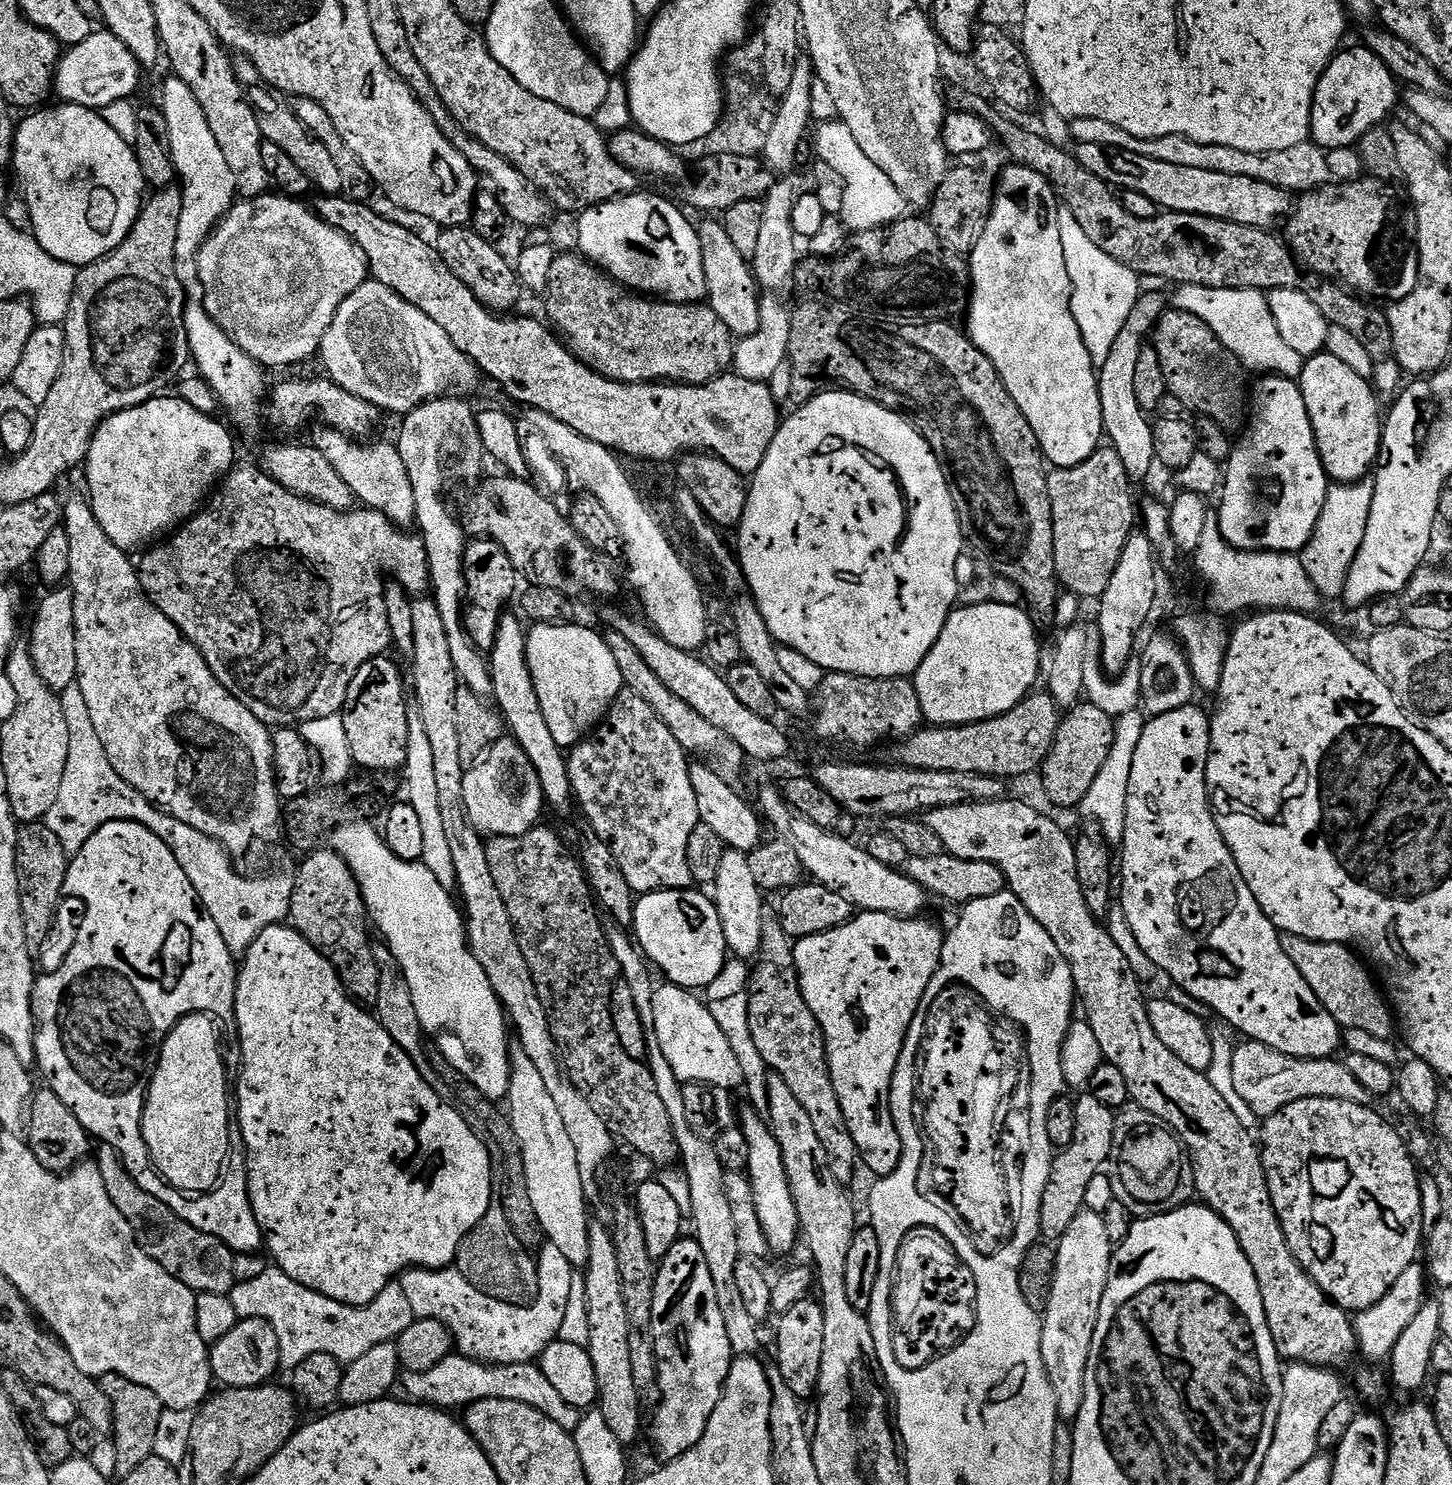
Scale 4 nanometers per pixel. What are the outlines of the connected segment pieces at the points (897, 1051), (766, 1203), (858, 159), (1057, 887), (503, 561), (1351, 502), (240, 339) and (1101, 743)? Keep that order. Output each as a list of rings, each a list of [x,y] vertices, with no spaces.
[[[860,912],[853,915],[840,928],[835,928],[822,934],[814,934],[810,938],[802,938],[795,941],[796,949],[796,969],[800,979],[800,989],[806,998],[806,1006],[814,1010],[814,1018],[818,1018],[820,1029],[824,1035],[824,1045],[828,1051],[828,1065],[830,1066],[830,1078],[834,1082],[834,1090],[838,1094],[838,1102],[842,1102],[842,1114],[846,1114],[846,1126],[850,1126],[850,1138],[854,1138],[854,1146],[859,1159],[873,1172],[873,1177],[879,1178],[894,1174],[902,1162],[902,1136],[898,1134],[898,1126],[894,1126],[892,1117],[892,1107],[890,1106],[890,1090],[892,1089],[892,1079],[894,1070],[898,1066],[898,1058],[902,1054],[902,1046],[908,1037],[910,1026],[914,1022],[914,1014],[918,1014],[918,1006],[926,994],[926,986],[934,978],[934,974],[940,965],[942,950],[944,949],[945,929],[942,930],[936,924],[931,924],[925,918],[905,918],[903,916],[891,916],[881,912]]]
[[[755,1111],[741,1115],[739,1127],[744,1130],[746,1146],[750,1146],[751,1158],[748,1160],[746,1175],[754,1190],[754,1206],[758,1206],[758,1222],[762,1222],[762,1230],[766,1230],[766,1242],[773,1253],[788,1252],[795,1246],[801,1235],[798,1206],[794,1204],[792,1187],[786,1176],[782,1146],[778,1146],[778,1138],[772,1133],[769,1121],[757,1115]]]
[[[839,119],[830,120],[819,125],[814,132],[814,152],[819,160],[826,163],[831,169],[838,170],[845,182],[845,197],[839,217],[847,231],[865,232],[893,224],[895,220],[903,220],[906,216],[906,205],[898,186],[866,158],[862,146],[858,146],[854,134],[850,134],[848,127]]]
[[[1011,798],[942,806],[932,809],[926,816],[930,830],[934,830],[938,838],[942,838],[942,846],[947,855],[998,865],[1004,871],[1007,891],[1019,896],[1022,906],[1030,910],[1034,922],[1038,922],[1038,926],[1042,926],[1042,930],[1046,930],[1046,934],[1054,938],[1054,946],[1062,950],[1062,958],[1066,958],[1072,971],[1078,1002],[1086,1008],[1086,1022],[1098,1037],[1098,1046],[1102,1046],[1105,1061],[1122,1070],[1131,1103],[1157,1116],[1161,1124],[1171,1128],[1183,1140],[1188,1155],[1192,1158],[1196,1196],[1232,1227],[1246,1258],[1250,1258],[1250,1266],[1254,1266],[1254,1278],[1258,1278],[1262,1306],[1266,1310],[1266,1322],[1281,1357],[1288,1362],[1339,1369],[1339,1364],[1346,1363],[1358,1352],[1356,1329],[1349,1313],[1339,1308],[1294,1258],[1286,1242],[1282,1222],[1270,1198],[1262,1148],[1257,1137],[1248,1132],[1242,1122],[1238,1122],[1234,1110],[1230,1110],[1226,1098],[1222,1098],[1222,1094],[1214,1090],[1207,1075],[1186,1066],[1186,1062],[1182,1062],[1182,1058],[1172,1053],[1158,1038],[1158,1034],[1154,1034],[1154,1026],[1148,1013],[1148,1000],[1140,989],[1143,988],[1142,981],[1134,974],[1134,970],[1130,970],[1126,954],[1118,950],[1118,942],[1114,942],[1107,927],[1102,926],[1094,914],[1090,914],[1090,906],[1086,906],[1086,898],[1082,898],[1082,886],[1078,882],[1078,862],[1073,837],[1068,837],[1054,820],[1051,815],[1040,814],[1033,807]]]
[[[483,538],[473,539],[464,546],[464,577],[466,578],[466,599],[464,602],[464,629],[470,634],[474,646],[491,650],[498,638],[500,617],[505,615],[508,603],[517,595],[518,573],[514,562],[498,546],[498,542]]]
[[[1368,478],[1358,480],[1354,484],[1333,483],[1329,487],[1326,506],[1322,506],[1322,518],[1318,518],[1318,526],[1310,542],[1303,552],[1299,553],[1310,580],[1325,601],[1339,601],[1344,595],[1350,566],[1362,546],[1362,538],[1366,538],[1366,522],[1370,518],[1373,498],[1374,483]]]
[[[265,194],[255,198],[244,198],[233,204],[232,209],[224,215],[216,229],[208,235],[208,240],[200,247],[196,256],[196,265],[200,275],[200,284],[204,288],[204,309],[210,314],[210,318],[231,340],[246,354],[250,354],[265,369],[284,368],[287,364],[300,364],[317,355],[320,351],[320,339],[330,330],[330,322],[334,322],[334,314],[338,314],[338,306],[358,290],[364,281],[369,279],[368,260],[364,251],[352,241],[346,234],[342,234],[316,215],[311,207],[308,208],[299,199],[283,194]]]
[[[1080,702],[1063,713],[1054,746],[1044,760],[1042,769],[1050,802],[1057,809],[1079,809],[1090,786],[1094,786],[1094,778],[1098,778],[1098,774],[1102,774],[1102,766],[1106,766],[1110,746],[1114,746],[1115,729],[1114,717],[1106,714],[1106,710],[1098,710],[1098,706],[1087,702]]]

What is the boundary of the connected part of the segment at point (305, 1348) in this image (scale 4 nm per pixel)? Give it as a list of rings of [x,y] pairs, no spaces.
[[[275,1266],[249,1280],[241,1279],[230,1295],[241,1318],[262,1318],[274,1326],[280,1343],[280,1366],[284,1370],[297,1368],[310,1354],[330,1354],[347,1366],[374,1350],[374,1346],[395,1341],[417,1319],[399,1282],[388,1284],[374,1302],[355,1308],[294,1282],[290,1274]]]

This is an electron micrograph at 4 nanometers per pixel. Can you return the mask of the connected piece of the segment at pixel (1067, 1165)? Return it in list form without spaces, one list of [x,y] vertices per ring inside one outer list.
[[[1091,1094],[1081,1096],[1084,1097],[1076,1100],[1078,1126],[1074,1128],[1074,1142],[1055,1153],[1050,1178],[1046,1182],[1046,1194],[1042,1194],[1040,1234],[1048,1242],[1061,1240],[1066,1230],[1070,1230],[1070,1222],[1074,1222],[1074,1218],[1085,1211],[1084,1199],[1090,1180],[1100,1174],[1112,1159],[1116,1112],[1102,1106],[1102,1102],[1098,1102],[1098,1098]]]

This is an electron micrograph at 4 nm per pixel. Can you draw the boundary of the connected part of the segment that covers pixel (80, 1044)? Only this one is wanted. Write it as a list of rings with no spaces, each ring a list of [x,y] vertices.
[[[115,820],[109,824],[103,824],[92,835],[90,842],[86,842],[86,846],[82,846],[82,850],[78,850],[78,854],[69,859],[68,873],[64,883],[64,895],[68,898],[73,896],[76,900],[84,900],[84,921],[81,922],[80,933],[77,934],[72,949],[65,954],[60,968],[46,973],[45,976],[43,973],[37,979],[32,991],[32,1013],[36,1019],[36,1064],[38,1069],[40,1068],[41,1074],[44,1075],[43,1083],[51,1088],[54,1094],[58,1094],[58,1098],[62,1098],[62,1102],[66,1102],[66,1106],[70,1106],[74,1118],[78,1118],[78,1122],[82,1122],[82,1126],[88,1131],[89,1137],[96,1139],[97,1136],[97,1141],[100,1144],[109,1144],[114,1146],[114,1150],[120,1152],[120,1155],[124,1158],[124,1169],[130,1174],[130,1178],[134,1178],[134,1182],[138,1182],[138,1186],[142,1186],[142,1190],[146,1190],[146,1194],[154,1194],[154,1198],[158,1198],[158,1202],[166,1202],[166,1206],[170,1206],[170,1210],[174,1210],[174,1214],[178,1214],[178,1218],[190,1222],[190,1226],[202,1230],[202,1234],[210,1234],[214,1238],[218,1238],[226,1247],[231,1248],[233,1253],[256,1252],[259,1248],[261,1251],[264,1244],[264,1233],[260,1231],[258,1218],[254,1218],[254,1210],[250,1206],[250,1198],[248,1197],[248,1158],[244,1150],[244,1140],[239,1131],[233,1130],[230,1134],[228,1160],[224,1164],[220,1183],[211,1192],[204,1195],[188,1195],[169,1187],[167,1181],[160,1176],[158,1170],[153,1166],[150,1150],[147,1149],[146,1139],[143,1138],[144,1104],[147,1102],[152,1075],[155,1073],[156,1064],[159,1062],[161,1045],[171,1034],[172,1028],[184,1016],[192,1013],[207,1013],[215,1017],[217,1021],[231,1021],[235,1017],[237,957],[233,956],[226,946],[222,934],[218,934],[218,926],[214,926],[214,918],[210,918],[208,913],[200,907],[198,894],[194,890],[194,886],[190,886],[190,878],[186,878],[186,870],[182,870],[182,866],[178,866],[178,858],[174,858],[170,846],[166,846],[166,842],[162,842],[162,838],[158,838],[158,834],[154,834],[149,828],[138,822]]]

